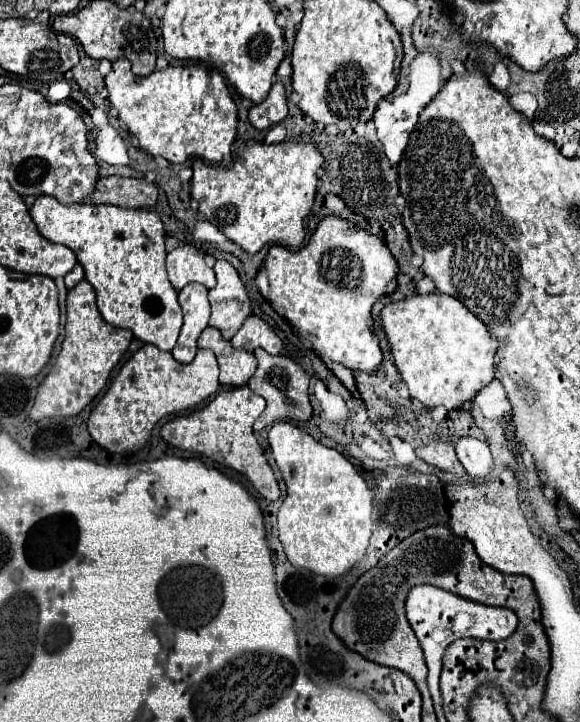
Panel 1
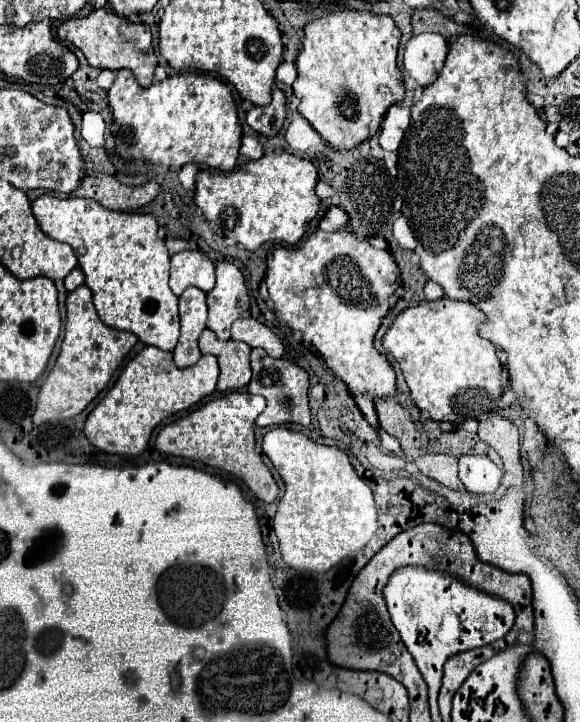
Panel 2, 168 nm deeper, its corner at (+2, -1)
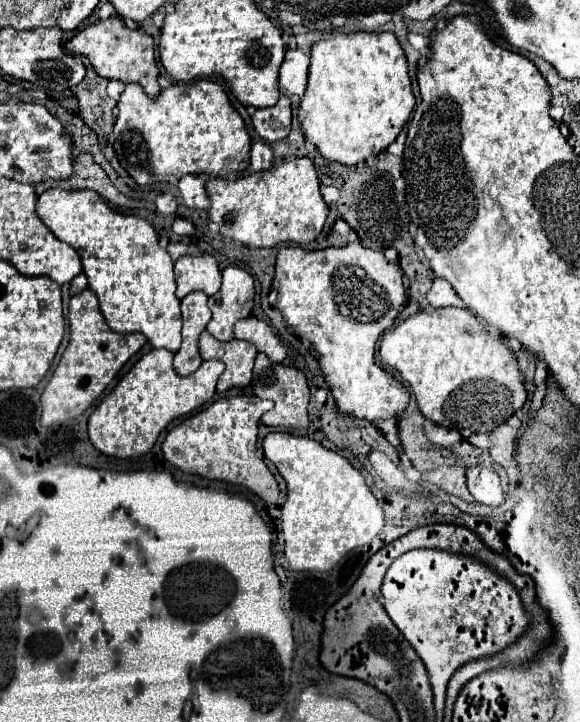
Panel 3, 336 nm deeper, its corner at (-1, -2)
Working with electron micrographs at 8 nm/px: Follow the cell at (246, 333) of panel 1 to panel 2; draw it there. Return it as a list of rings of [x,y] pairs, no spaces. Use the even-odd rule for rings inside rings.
[[[252,316],[238,318],[232,324],[232,338],[242,340],[252,348],[264,348],[272,358],[280,358],[284,354],[284,346],[280,338],[268,326],[260,324]]]

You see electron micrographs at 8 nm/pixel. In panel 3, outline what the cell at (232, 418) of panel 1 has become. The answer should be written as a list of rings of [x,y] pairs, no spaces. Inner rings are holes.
[[[237,395],[219,399],[207,409],[175,425],[163,441],[163,457],[185,473],[197,473],[207,479],[221,479],[245,485],[265,503],[277,503],[279,487],[263,459],[257,457],[257,427],[261,415],[273,407],[271,401],[255,395]]]

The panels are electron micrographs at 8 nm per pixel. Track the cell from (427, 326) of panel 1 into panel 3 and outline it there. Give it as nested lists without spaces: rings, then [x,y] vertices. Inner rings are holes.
[[[443,307],[433,311],[419,311],[407,317],[403,323],[383,333],[379,345],[381,361],[401,373],[401,377],[411,385],[421,413],[435,425],[447,429],[461,429],[467,433],[491,431],[499,423],[507,421],[517,409],[523,407],[527,391],[521,383],[517,357],[507,347],[503,339],[491,339],[489,333],[479,325],[475,315],[461,307]]]

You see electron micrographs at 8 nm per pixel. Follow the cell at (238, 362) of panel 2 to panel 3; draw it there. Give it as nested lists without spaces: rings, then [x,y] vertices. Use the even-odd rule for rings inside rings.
[[[203,331],[199,339],[199,351],[203,359],[219,359],[225,363],[225,371],[217,381],[217,391],[227,391],[231,387],[247,387],[251,383],[253,361],[257,355],[255,345],[239,339],[227,343],[217,341],[211,333]]]

